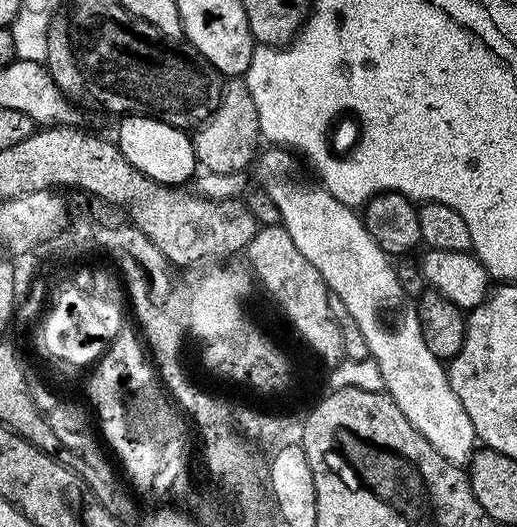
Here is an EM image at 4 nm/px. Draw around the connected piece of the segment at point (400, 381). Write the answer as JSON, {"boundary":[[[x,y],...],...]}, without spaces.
{"boundary":[[[268,147],[268,150],[261,152],[255,158],[254,170],[260,176],[258,181],[259,188],[269,193],[270,198],[278,207],[281,215],[282,225],[285,231],[290,235],[290,239],[294,239],[294,245],[298,247],[298,251],[302,251],[302,255],[306,255],[306,259],[310,259],[310,263],[314,263],[314,267],[322,275],[322,279],[328,284],[331,293],[338,295],[338,299],[342,299],[342,303],[346,303],[346,311],[350,311],[350,315],[354,315],[354,323],[358,323],[358,331],[362,331],[362,336],[366,339],[366,347],[368,348],[371,360],[376,362],[377,367],[382,371],[382,379],[384,380],[384,389],[388,396],[394,399],[394,403],[398,403],[398,407],[402,411],[402,415],[406,415],[406,419],[410,419],[410,423],[423,435],[426,443],[430,443],[430,447],[434,447],[434,451],[438,451],[440,455],[446,459],[450,459],[450,463],[461,467],[467,466],[471,461],[474,450],[478,445],[478,438],[474,431],[474,423],[470,423],[470,415],[466,415],[466,407],[462,407],[462,403],[458,399],[458,395],[454,395],[454,387],[450,387],[448,382],[448,371],[445,362],[434,355],[434,351],[430,351],[430,347],[426,347],[426,339],[422,335],[422,323],[420,315],[415,304],[400,305],[404,301],[404,285],[400,282],[400,277],[396,274],[396,269],[392,266],[393,258],[389,254],[382,251],[382,247],[378,247],[378,243],[374,243],[374,239],[368,234],[368,229],[363,223],[361,214],[357,212],[351,205],[343,205],[338,199],[334,199],[334,195],[330,195],[328,190],[319,184],[307,185],[304,181],[295,181],[288,172],[292,169],[293,154],[284,147]]]}

